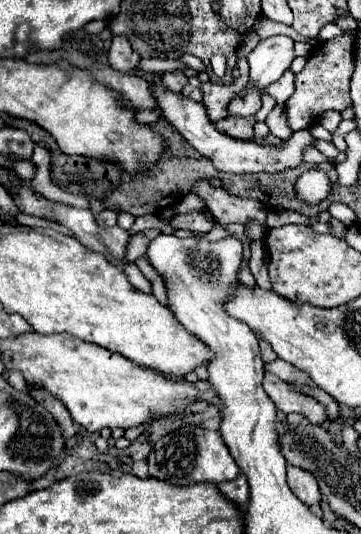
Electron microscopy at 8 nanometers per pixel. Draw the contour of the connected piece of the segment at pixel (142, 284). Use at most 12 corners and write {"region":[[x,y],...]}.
{"region":[[125,262],[129,282],[151,294],[149,280],[141,274],[135,262]]}

